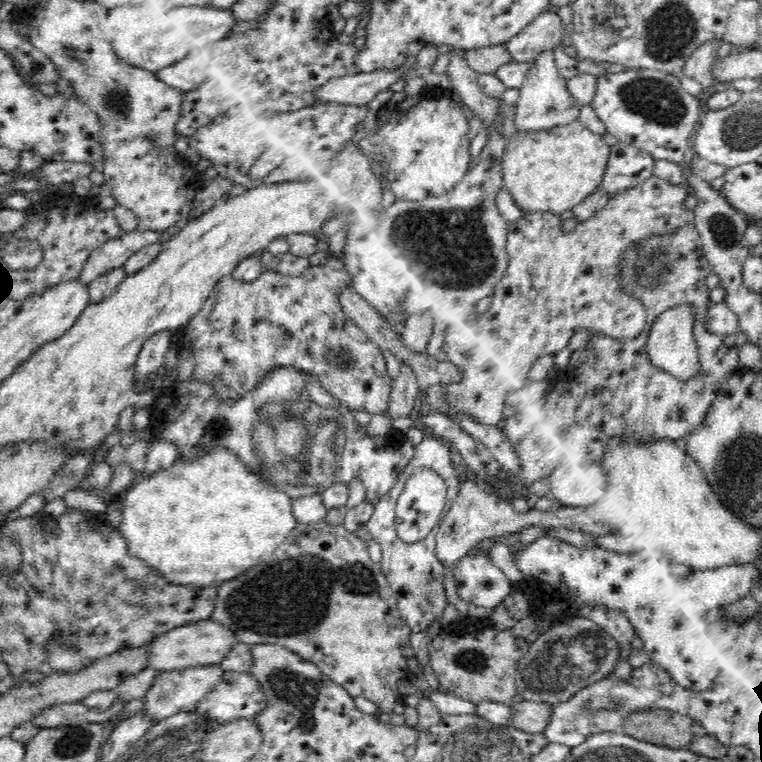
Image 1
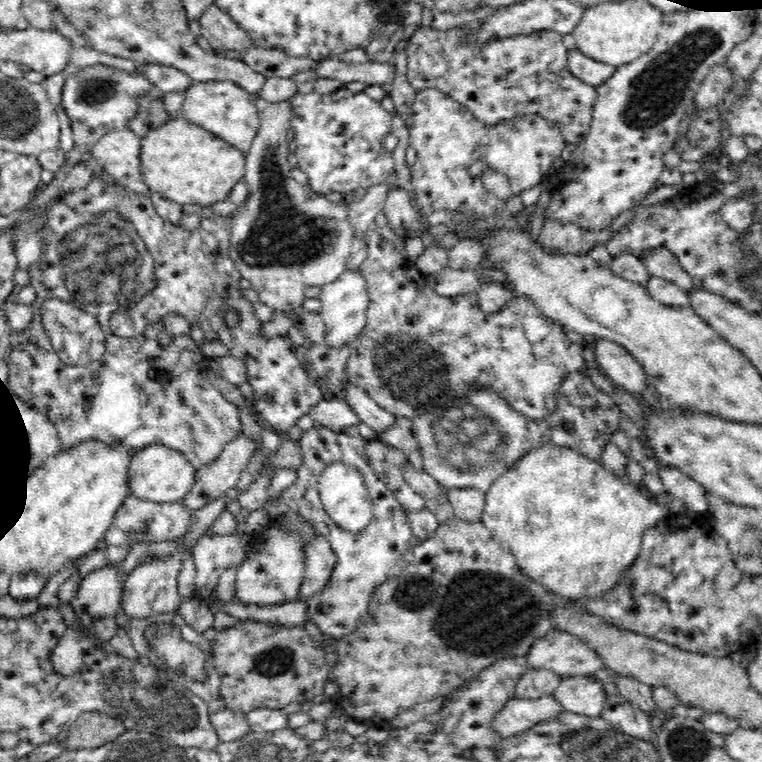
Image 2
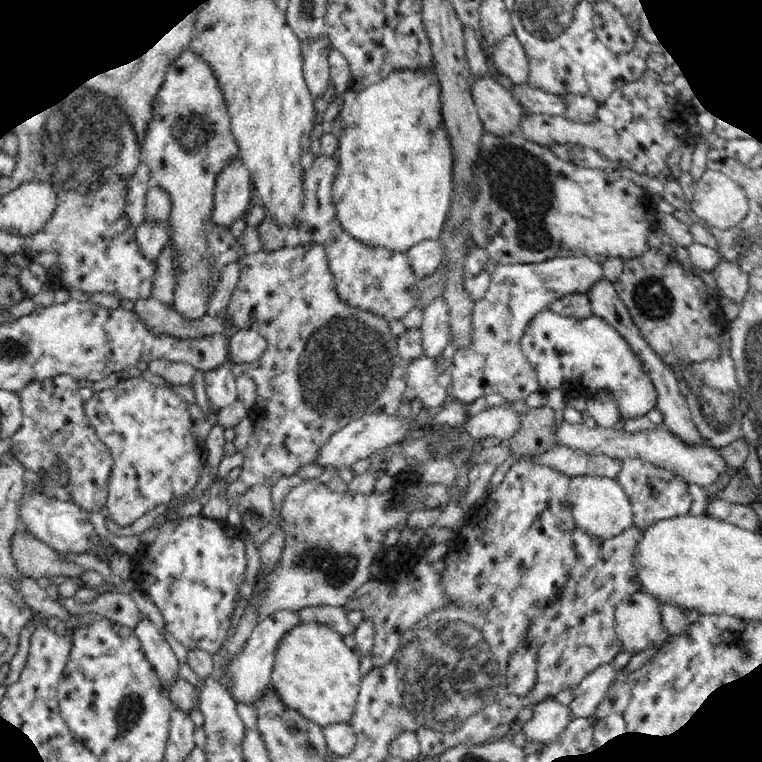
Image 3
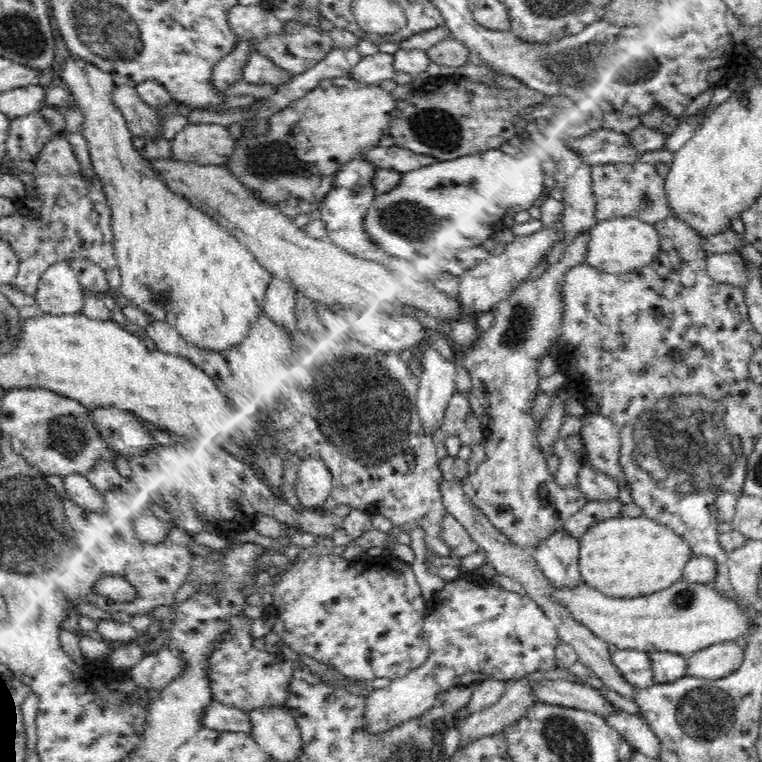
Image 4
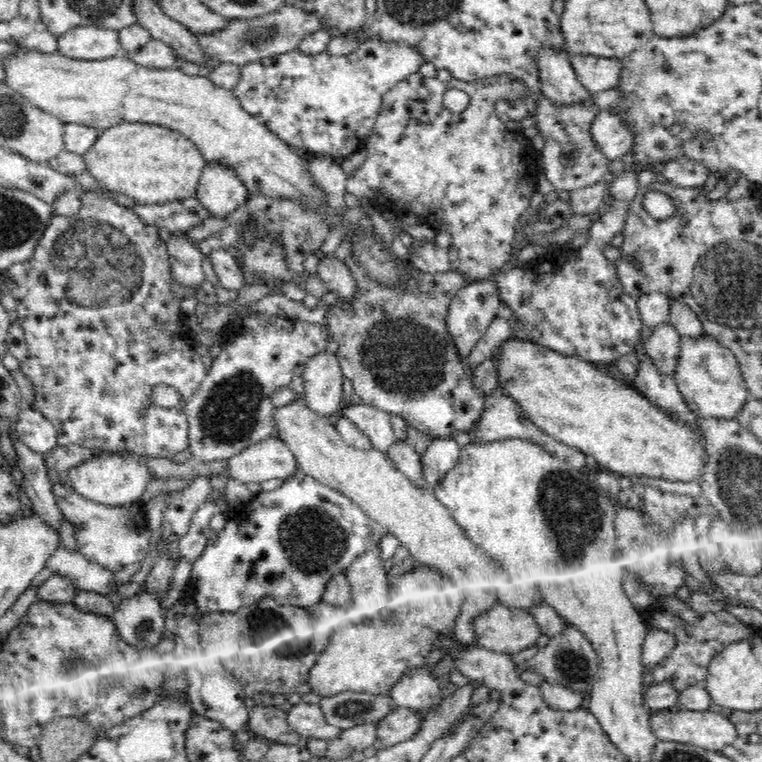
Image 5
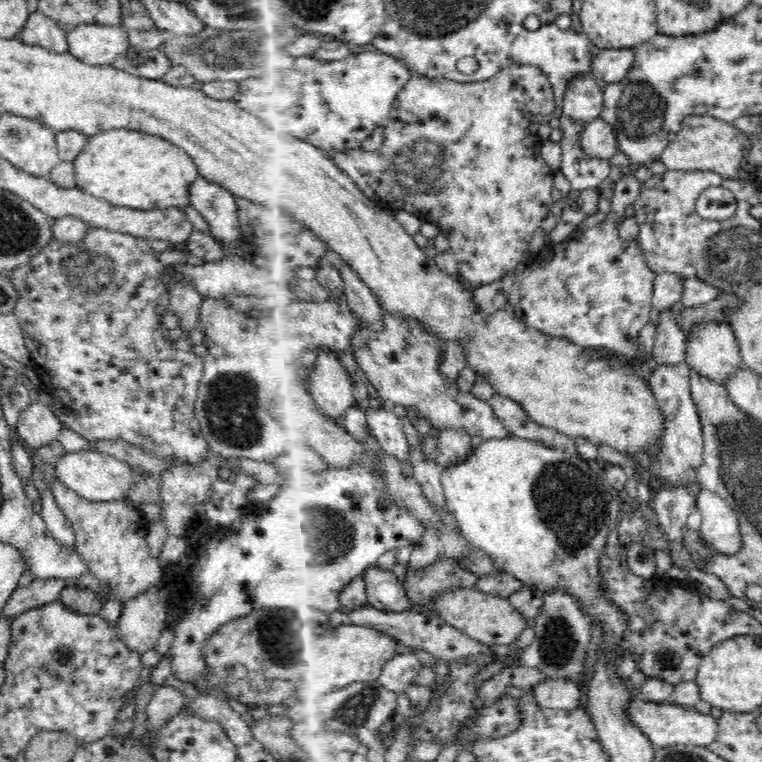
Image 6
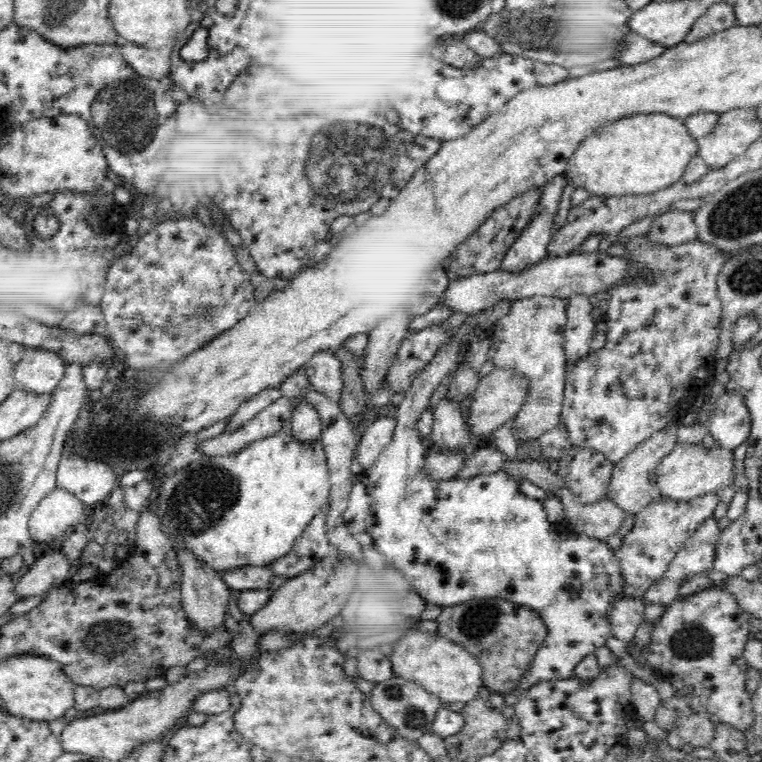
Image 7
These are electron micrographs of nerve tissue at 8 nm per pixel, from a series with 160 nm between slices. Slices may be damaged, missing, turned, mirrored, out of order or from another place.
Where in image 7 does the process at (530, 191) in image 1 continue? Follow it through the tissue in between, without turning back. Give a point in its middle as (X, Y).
(639, 155)

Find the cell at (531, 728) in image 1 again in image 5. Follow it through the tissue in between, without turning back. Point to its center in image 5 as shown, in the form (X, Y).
(272, 723)

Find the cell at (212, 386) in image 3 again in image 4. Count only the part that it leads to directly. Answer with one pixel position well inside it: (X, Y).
(210, 490)

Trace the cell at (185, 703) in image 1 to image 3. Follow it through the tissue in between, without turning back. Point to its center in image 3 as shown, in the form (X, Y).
(508, 56)

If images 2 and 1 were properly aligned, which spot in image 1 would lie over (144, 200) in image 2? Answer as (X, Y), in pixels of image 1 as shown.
(610, 205)

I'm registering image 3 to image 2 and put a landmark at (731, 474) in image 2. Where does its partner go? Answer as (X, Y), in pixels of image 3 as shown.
(279, 54)

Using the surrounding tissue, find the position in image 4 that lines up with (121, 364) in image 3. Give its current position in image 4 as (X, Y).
(251, 602)

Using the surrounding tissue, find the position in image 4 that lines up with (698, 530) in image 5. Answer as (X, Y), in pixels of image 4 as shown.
(41, 282)

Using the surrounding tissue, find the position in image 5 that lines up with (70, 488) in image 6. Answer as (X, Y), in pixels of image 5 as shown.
(62, 491)

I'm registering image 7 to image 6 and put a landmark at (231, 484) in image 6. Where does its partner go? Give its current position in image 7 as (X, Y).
(538, 478)

